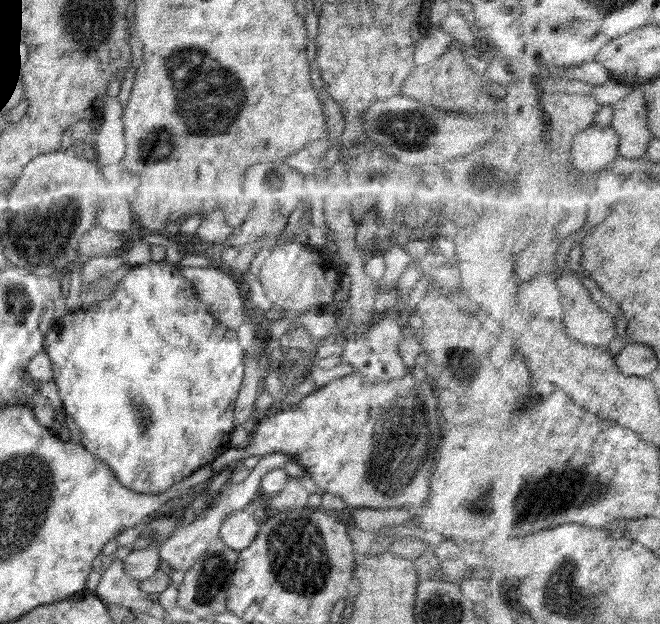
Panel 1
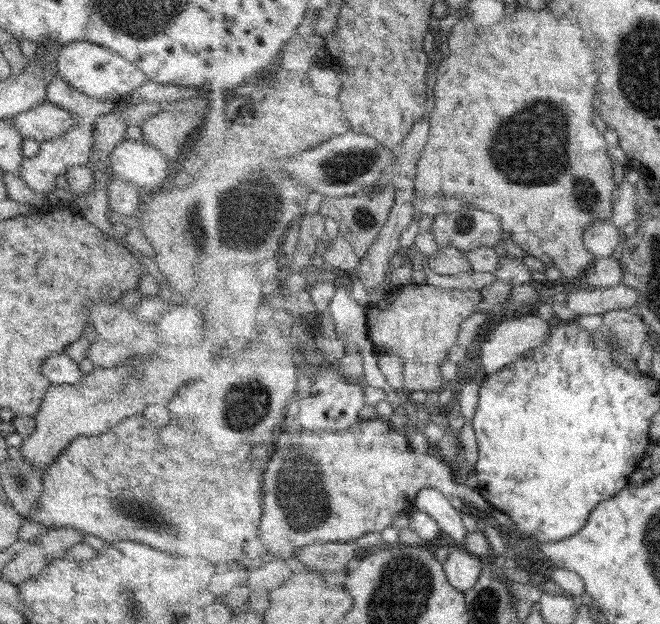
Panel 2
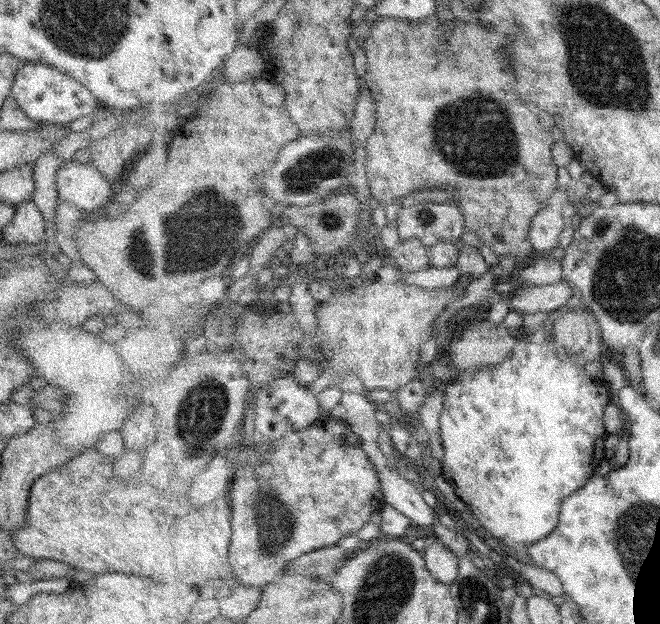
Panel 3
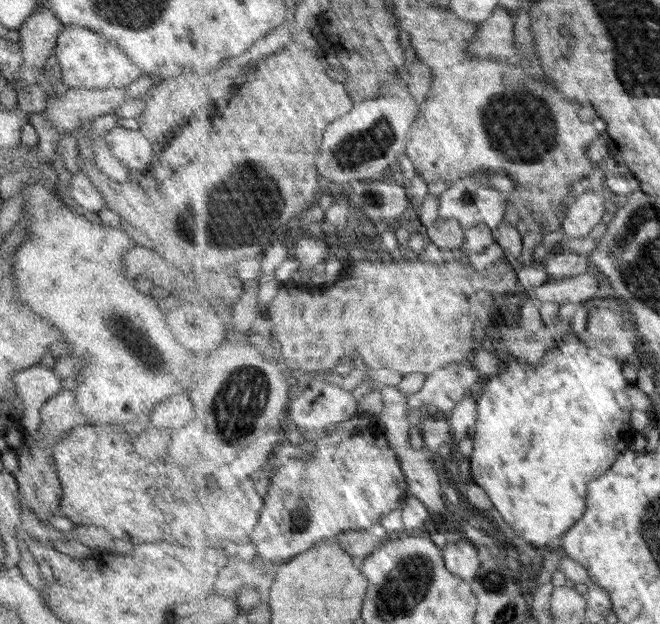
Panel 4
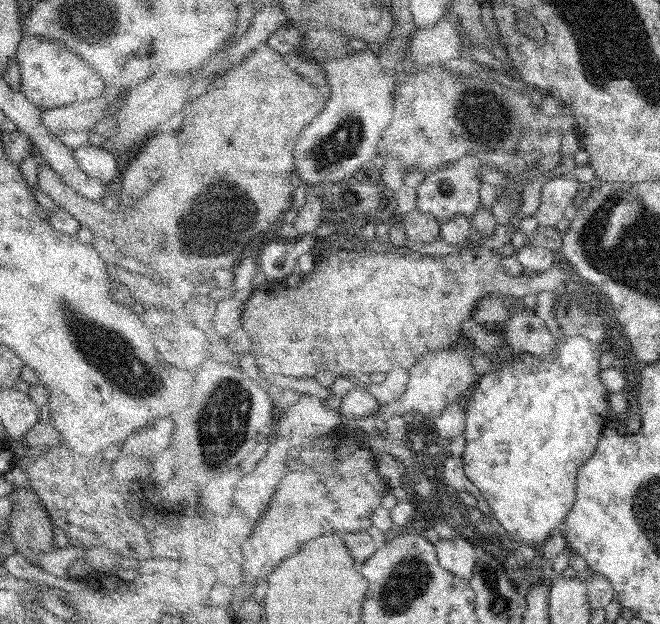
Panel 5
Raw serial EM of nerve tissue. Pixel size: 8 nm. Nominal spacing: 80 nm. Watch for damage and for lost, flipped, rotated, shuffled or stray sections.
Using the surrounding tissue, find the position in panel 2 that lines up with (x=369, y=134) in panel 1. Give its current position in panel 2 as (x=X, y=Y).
(x=366, y=175)

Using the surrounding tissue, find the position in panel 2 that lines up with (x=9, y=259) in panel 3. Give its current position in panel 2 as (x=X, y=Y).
(x=62, y=224)

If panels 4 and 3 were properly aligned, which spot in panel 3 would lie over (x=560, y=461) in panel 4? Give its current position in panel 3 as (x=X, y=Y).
(x=530, y=473)

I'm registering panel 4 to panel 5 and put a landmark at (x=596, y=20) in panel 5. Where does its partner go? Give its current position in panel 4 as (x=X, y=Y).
(x=637, y=35)

